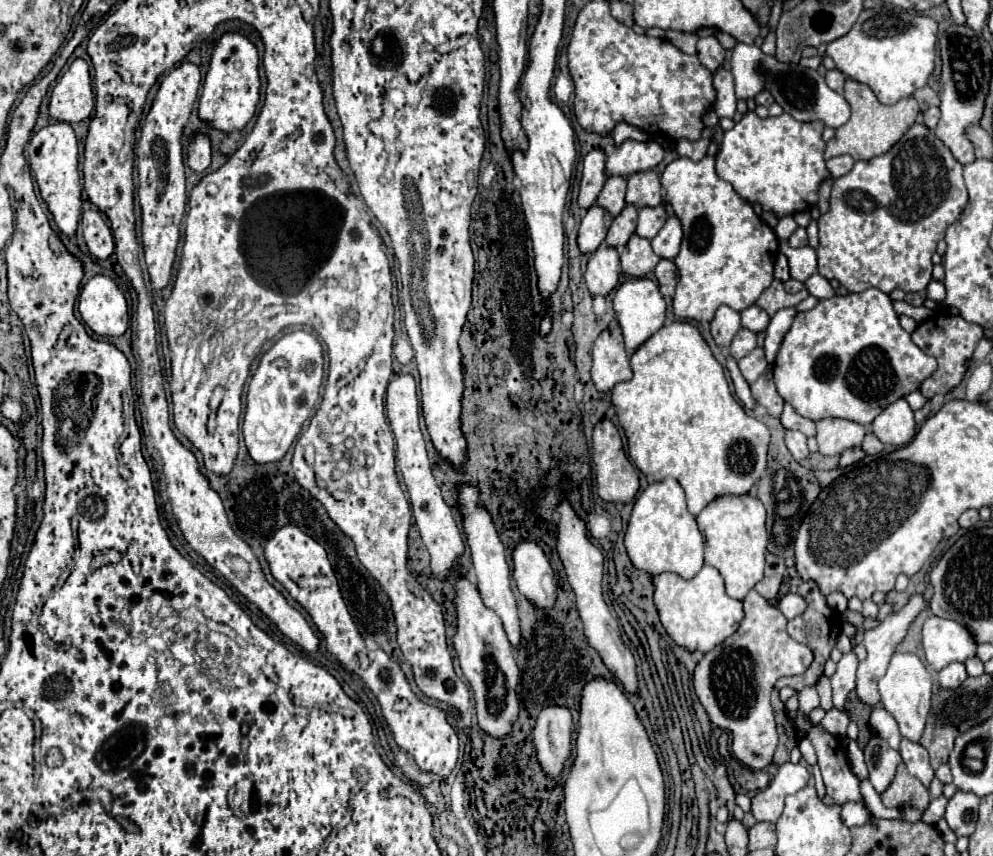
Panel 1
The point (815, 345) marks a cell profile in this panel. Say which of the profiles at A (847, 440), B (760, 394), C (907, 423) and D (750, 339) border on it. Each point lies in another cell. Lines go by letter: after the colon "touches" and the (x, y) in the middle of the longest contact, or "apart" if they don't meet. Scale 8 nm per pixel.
A: touches (844, 418)
B: touches (776, 388)
C: touches (884, 408)
D: apart

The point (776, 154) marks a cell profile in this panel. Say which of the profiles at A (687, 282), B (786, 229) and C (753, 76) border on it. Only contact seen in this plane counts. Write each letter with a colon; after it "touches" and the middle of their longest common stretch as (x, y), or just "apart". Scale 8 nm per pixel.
A: touches (730, 184)
B: touches (785, 216)
C: touches (804, 121)

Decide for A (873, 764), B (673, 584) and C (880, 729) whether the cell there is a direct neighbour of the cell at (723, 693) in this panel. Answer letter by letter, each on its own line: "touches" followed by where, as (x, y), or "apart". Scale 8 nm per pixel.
A: apart
B: touches (734, 632)
C: apart

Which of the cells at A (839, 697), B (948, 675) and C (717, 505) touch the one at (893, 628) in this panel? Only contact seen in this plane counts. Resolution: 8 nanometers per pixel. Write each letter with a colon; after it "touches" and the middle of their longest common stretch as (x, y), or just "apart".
A: touches (856, 676)
B: apart
C: apart

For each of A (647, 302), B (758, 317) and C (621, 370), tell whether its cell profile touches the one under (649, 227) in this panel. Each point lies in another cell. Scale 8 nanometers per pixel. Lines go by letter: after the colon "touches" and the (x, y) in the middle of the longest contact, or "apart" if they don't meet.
A: apart
B: apart
C: apart

